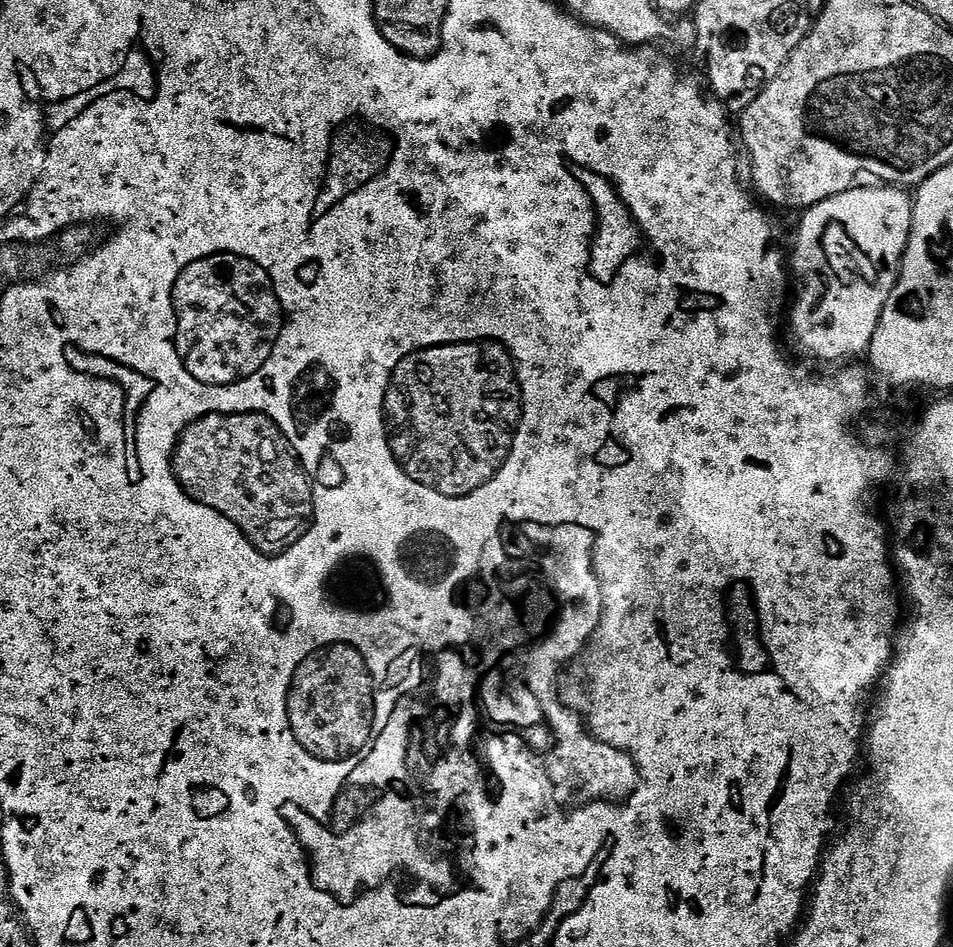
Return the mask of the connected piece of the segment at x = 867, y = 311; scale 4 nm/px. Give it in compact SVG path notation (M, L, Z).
M899 186L863 187L851 188L807 209L801 215L804 217L796 232L796 245L790 248L790 272L795 283L796 280L800 283L800 297L792 313L791 308L787 313L788 328L792 331L792 344L797 354L808 360L840 366L863 357L872 345L886 298L890 298L896 279L900 277L900 263L910 238L913 197Z

